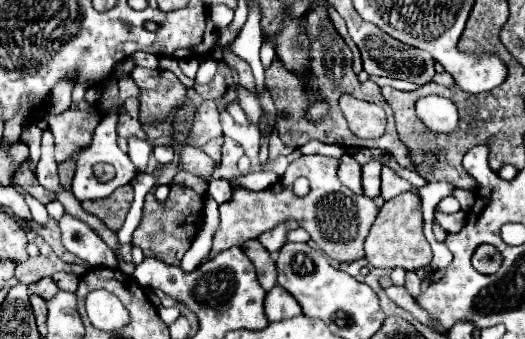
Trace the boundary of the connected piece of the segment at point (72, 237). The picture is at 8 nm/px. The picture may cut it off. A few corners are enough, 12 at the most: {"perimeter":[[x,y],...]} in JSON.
{"perimeter":[[86,222],[58,224],[68,252],[92,268],[117,268],[115,253]]}

